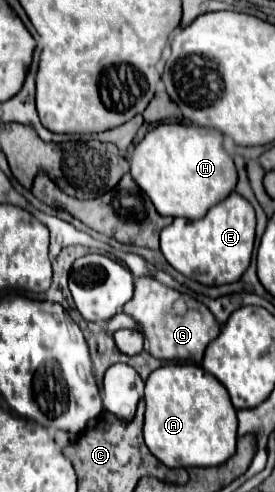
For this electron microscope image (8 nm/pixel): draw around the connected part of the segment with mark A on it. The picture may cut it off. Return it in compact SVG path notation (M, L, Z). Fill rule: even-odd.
M160 366L146 380L144 400L144 442L168 468L218 466L236 450L236 410L224 386L200 366Z

